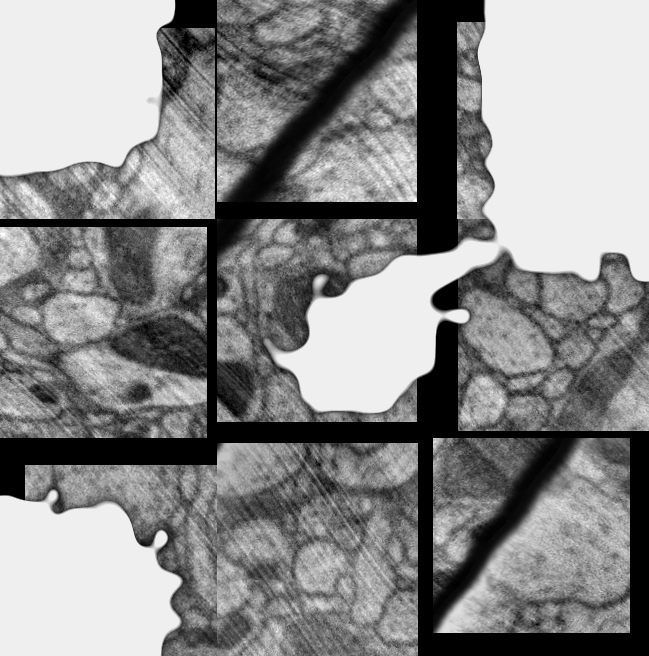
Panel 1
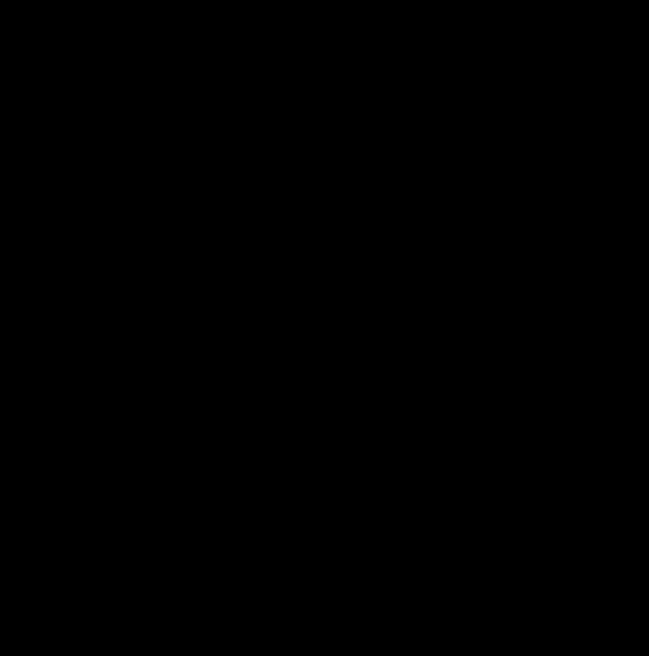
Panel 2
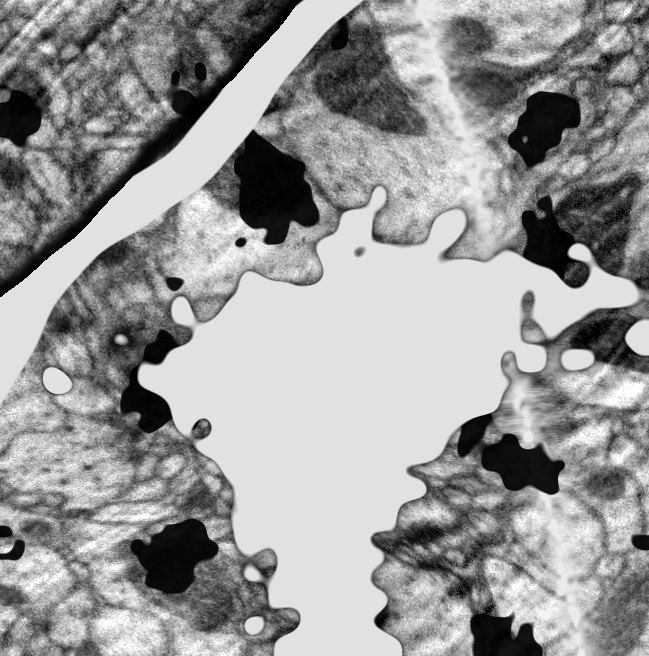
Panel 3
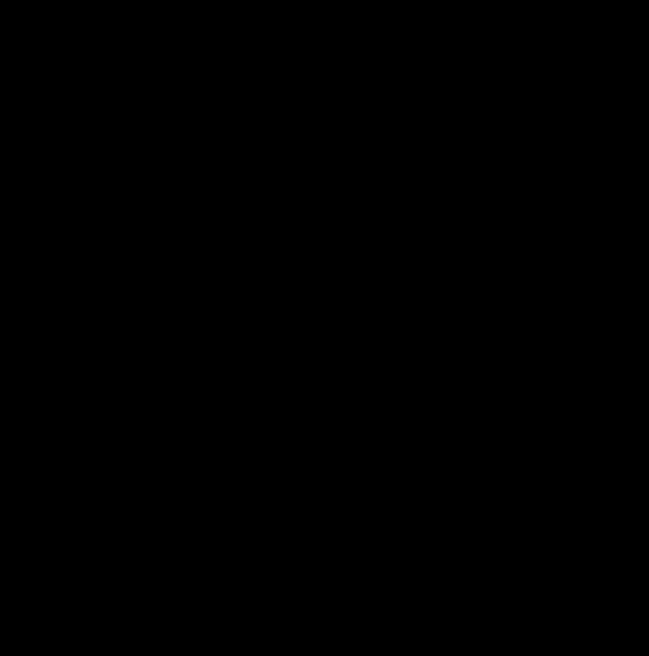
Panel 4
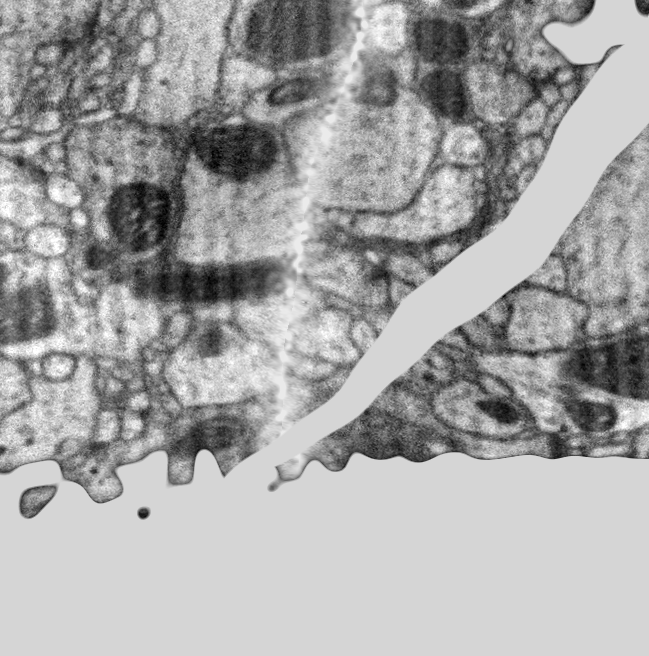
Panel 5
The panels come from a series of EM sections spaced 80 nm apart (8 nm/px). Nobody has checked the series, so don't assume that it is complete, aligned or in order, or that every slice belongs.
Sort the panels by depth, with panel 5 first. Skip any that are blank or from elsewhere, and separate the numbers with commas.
5, 1, 3

